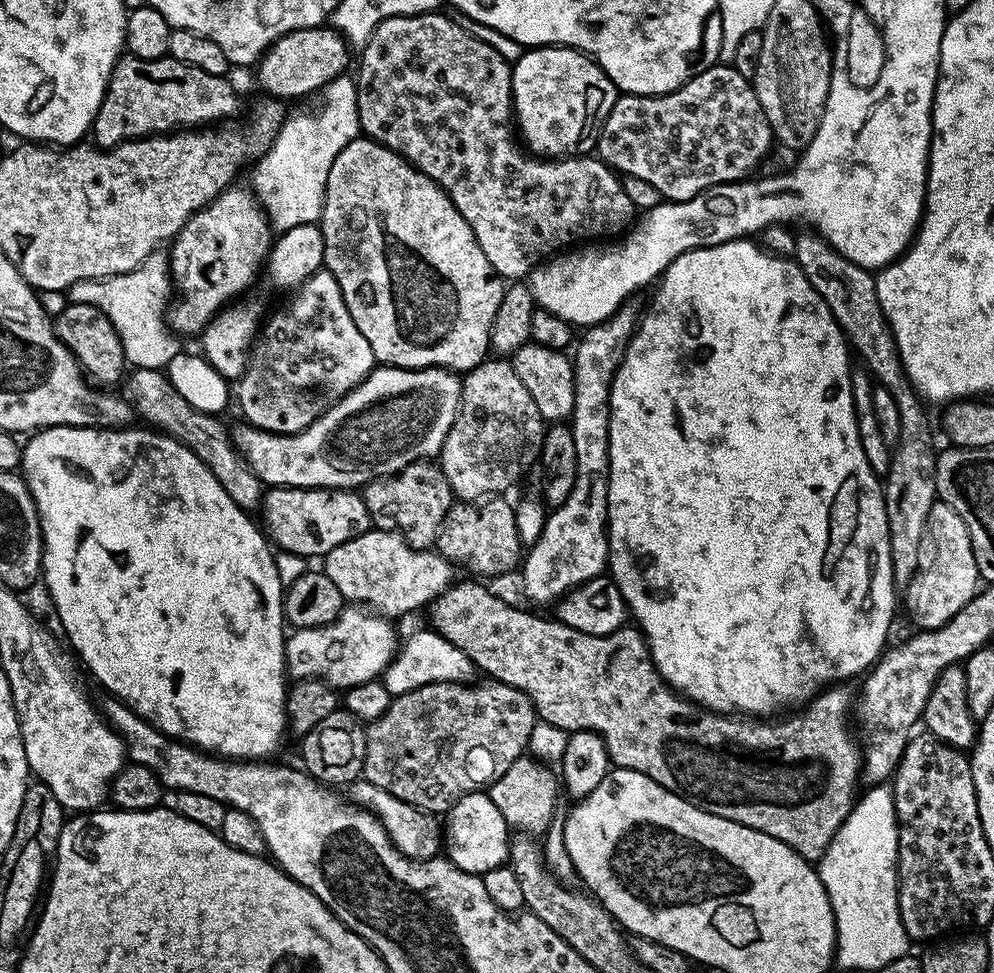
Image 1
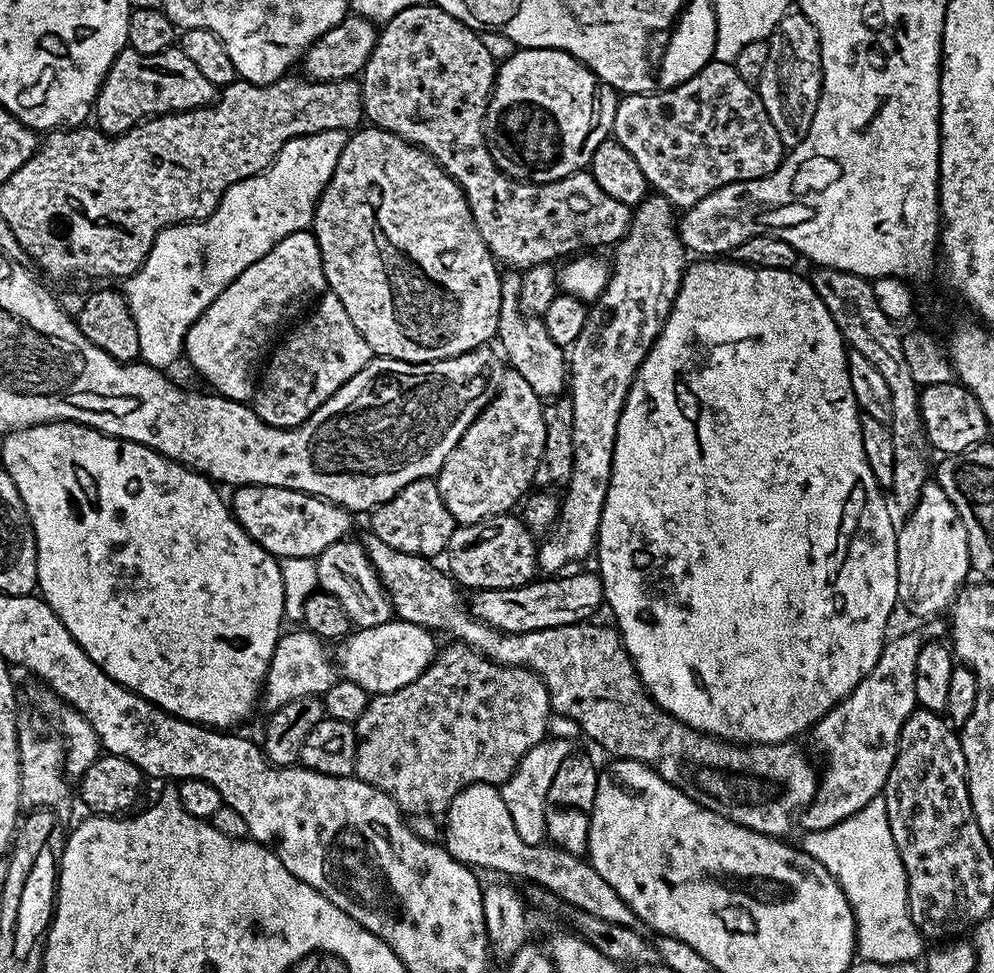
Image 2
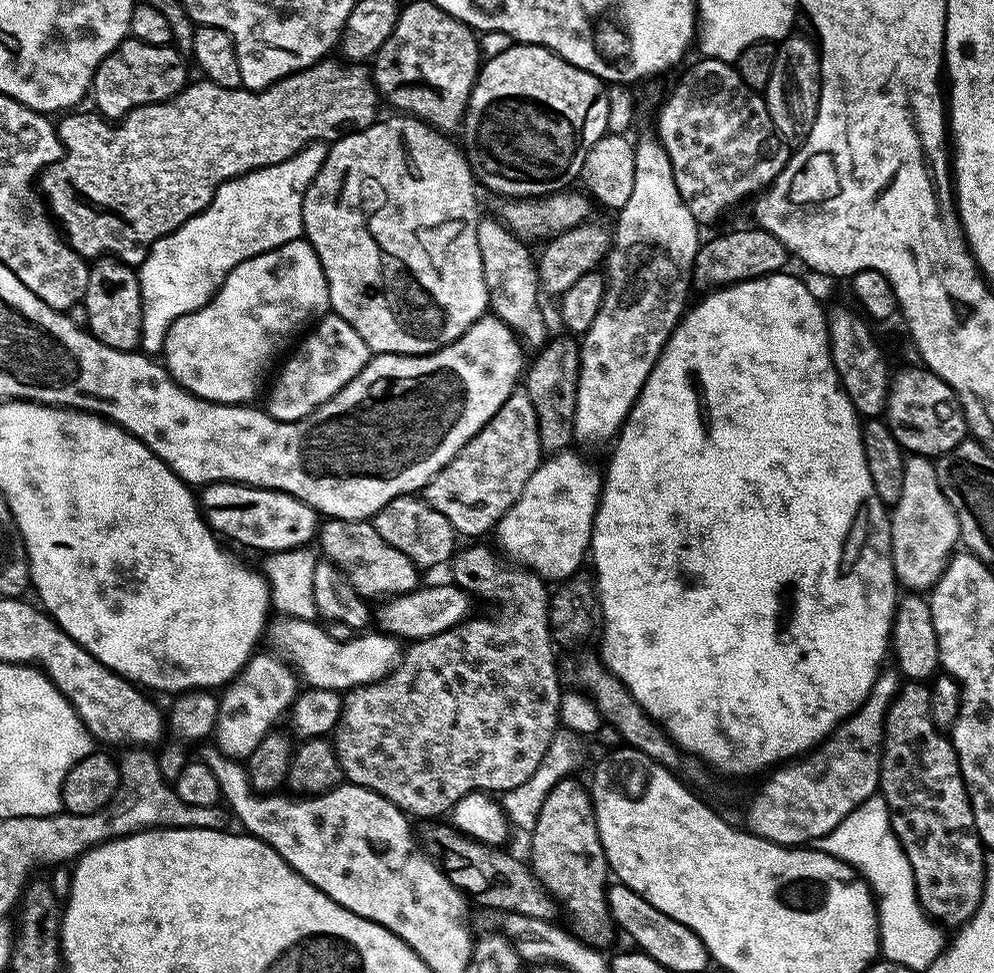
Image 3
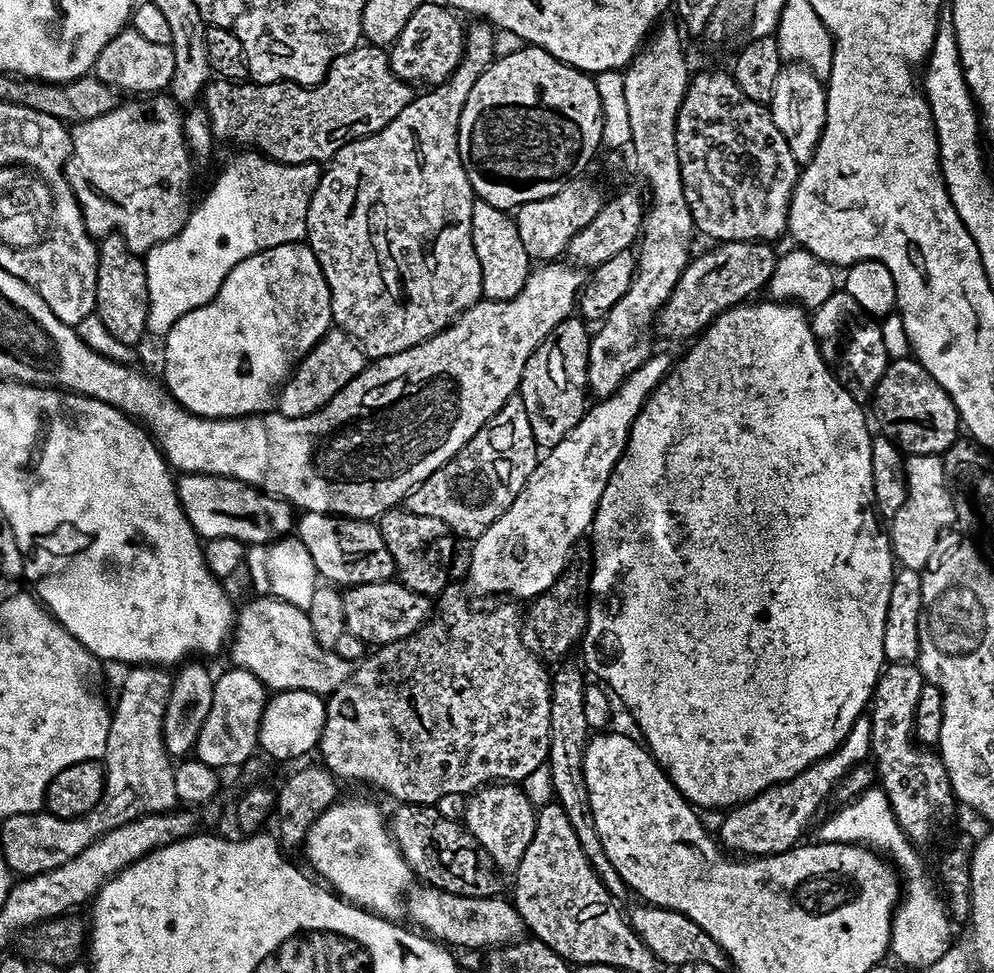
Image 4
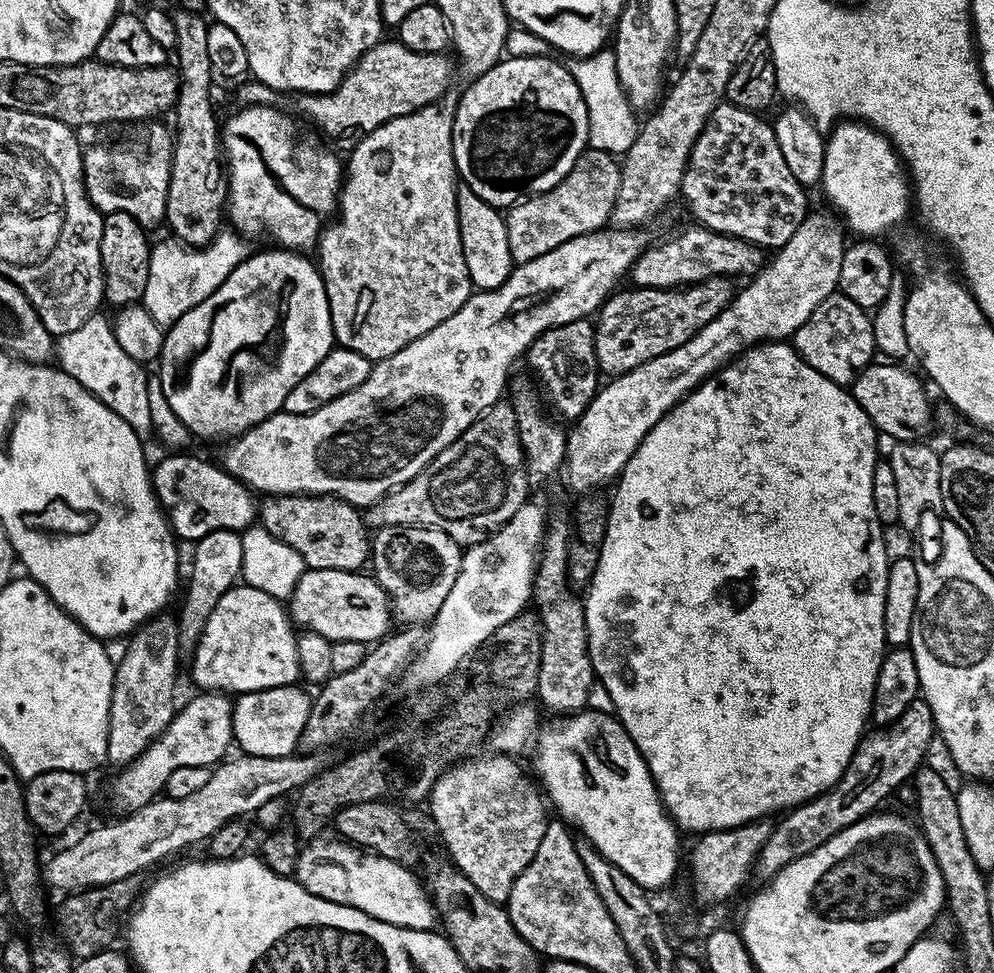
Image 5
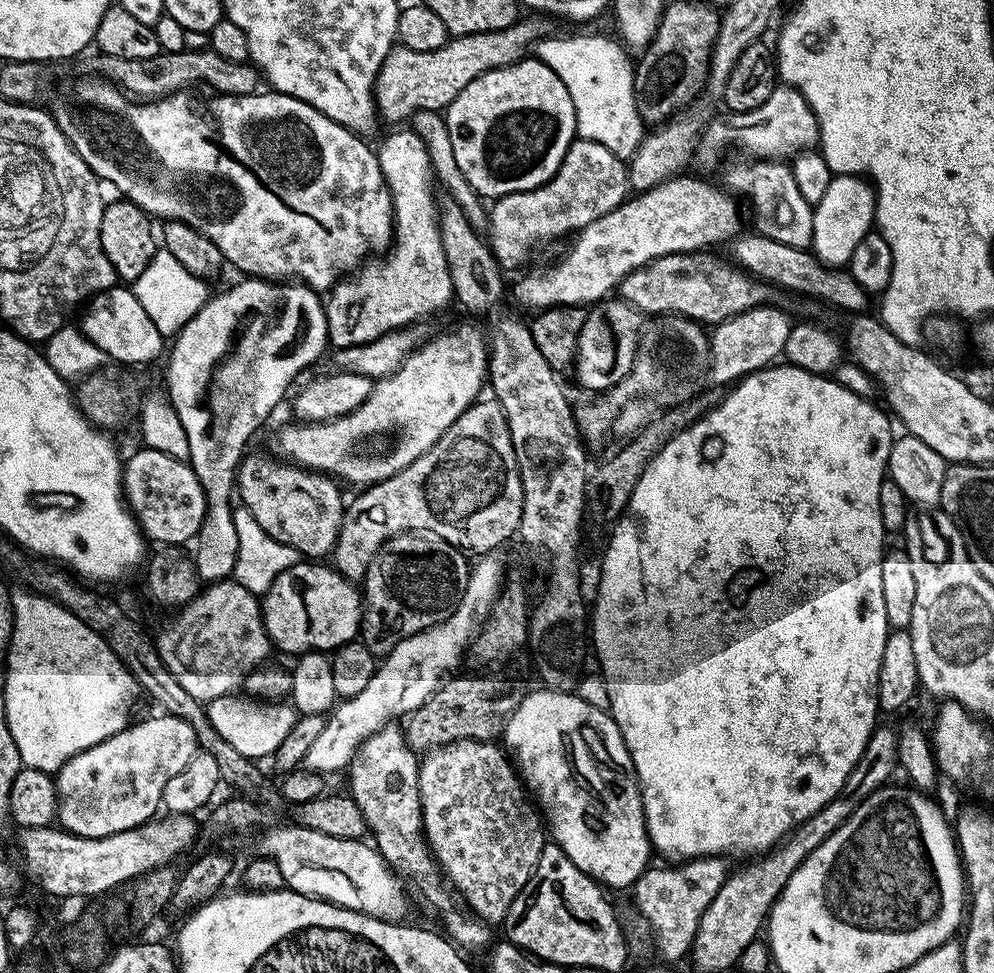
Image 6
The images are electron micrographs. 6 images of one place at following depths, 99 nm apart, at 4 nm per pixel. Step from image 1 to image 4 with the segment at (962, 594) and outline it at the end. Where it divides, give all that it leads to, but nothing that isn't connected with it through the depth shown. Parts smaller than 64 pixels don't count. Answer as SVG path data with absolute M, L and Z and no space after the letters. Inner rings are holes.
M908 456L904 462L904 473L906 502L898 514L890 517L892 554L899 567L924 570L933 563L932 555L936 552L936 539L940 531L953 527L956 515L948 487L944 484L944 461L940 456Z

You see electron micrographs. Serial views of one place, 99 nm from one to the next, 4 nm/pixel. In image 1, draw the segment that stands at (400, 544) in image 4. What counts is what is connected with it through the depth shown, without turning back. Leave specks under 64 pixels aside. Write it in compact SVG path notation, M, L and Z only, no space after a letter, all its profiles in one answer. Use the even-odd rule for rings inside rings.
M421 462L403 468L397 475L371 480L363 485L362 495L371 523L380 530L399 532L412 548L431 549L435 545L448 509L454 503L452 487L439 463Z

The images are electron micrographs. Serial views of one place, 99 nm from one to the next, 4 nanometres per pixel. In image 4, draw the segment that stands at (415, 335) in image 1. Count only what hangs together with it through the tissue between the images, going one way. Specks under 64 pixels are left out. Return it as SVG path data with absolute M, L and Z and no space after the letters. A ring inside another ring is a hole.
M472 22L468 24L464 34L464 59L442 84L429 87L417 95L382 130L361 140L352 140L343 144L327 161L326 167L320 173L320 181L312 189L308 198L308 213L306 214L306 243L318 258L318 266L322 266L322 274L328 283L332 299L332 322L339 331L352 337L368 358L393 356L407 348L418 346L423 340L437 336L443 328L447 328L456 317L460 316L471 304L475 304L482 296L482 270L478 266L478 254L474 254L472 245L472 206L474 193L470 186L470 178L466 178L466 170L462 166L462 158L458 154L458 122L462 118L462 106L466 106L466 98L470 98L470 90L474 90L474 82L482 78L482 74L491 66L496 51L493 25L488 22Z

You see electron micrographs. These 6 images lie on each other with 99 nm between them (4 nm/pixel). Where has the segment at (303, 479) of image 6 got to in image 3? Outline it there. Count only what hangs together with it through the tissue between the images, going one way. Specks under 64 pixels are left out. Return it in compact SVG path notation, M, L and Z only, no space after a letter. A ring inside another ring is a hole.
M325 519L318 528L319 544L321 548L319 548L319 551L321 553L324 551L328 555L325 556L327 563L335 564L348 577L348 580L354 586L354 590L359 596L365 598L373 598L372 596L384 596L380 598L401 596L407 592L414 591L421 583L421 569L417 568L416 563L410 558L406 558L406 554L402 554L402 550L390 546L390 542L386 542L386 538L382 538L382 534L378 534L375 523L363 520Z

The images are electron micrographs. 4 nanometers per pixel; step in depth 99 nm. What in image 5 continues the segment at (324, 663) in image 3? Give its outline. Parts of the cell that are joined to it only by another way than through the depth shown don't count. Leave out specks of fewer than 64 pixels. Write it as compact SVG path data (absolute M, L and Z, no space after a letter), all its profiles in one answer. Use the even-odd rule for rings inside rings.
M243 582L237 583L218 598L217 605L206 619L205 629L202 630L200 640L190 655L192 680L197 684L197 689L221 694L257 692L267 688L296 684L301 679L296 649L297 635L297 629L281 601L266 594L266 590L258 590Z

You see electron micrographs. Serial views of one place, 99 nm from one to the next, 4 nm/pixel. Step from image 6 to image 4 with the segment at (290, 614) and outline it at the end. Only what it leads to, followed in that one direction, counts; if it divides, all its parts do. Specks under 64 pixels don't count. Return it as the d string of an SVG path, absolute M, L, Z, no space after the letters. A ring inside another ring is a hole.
M383 580L380 584L357 584L343 593L344 627L369 646L389 644L414 634L433 615L431 596L410 590L402 583Z

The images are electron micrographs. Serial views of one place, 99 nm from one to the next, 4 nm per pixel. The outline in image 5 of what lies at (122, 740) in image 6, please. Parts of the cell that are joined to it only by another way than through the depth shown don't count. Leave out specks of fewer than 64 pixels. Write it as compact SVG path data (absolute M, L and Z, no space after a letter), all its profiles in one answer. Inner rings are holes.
M201 691L185 708L181 707L172 717L170 726L157 740L148 745L148 749L138 759L123 765L124 773L112 784L112 800L116 803L117 813L127 814L146 806L164 792L164 783L182 766L202 766L212 768L220 764L229 755L228 747L233 747L232 735L232 705L233 701L227 695L219 692Z

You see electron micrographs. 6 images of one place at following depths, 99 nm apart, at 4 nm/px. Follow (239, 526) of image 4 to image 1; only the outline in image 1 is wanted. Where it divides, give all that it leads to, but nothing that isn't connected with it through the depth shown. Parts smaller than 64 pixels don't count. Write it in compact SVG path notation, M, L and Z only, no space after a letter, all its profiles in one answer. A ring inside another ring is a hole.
M272 486L263 493L263 512L263 527L271 543L277 549L305 558L323 558L330 550L334 550L334 546L342 546L342 542L350 542L350 538L358 538L370 528L370 517L363 495L347 488Z

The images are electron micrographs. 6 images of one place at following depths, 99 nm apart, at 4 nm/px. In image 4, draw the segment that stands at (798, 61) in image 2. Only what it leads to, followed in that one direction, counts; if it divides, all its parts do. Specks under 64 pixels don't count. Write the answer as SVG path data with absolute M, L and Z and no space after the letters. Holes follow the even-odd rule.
M785 63L778 74L778 82L774 82L770 105L772 121L778 130L782 130L782 138L786 138L786 146L790 146L790 154L794 154L797 165L809 164L818 146L826 122L825 95L826 88L821 79L803 64Z

